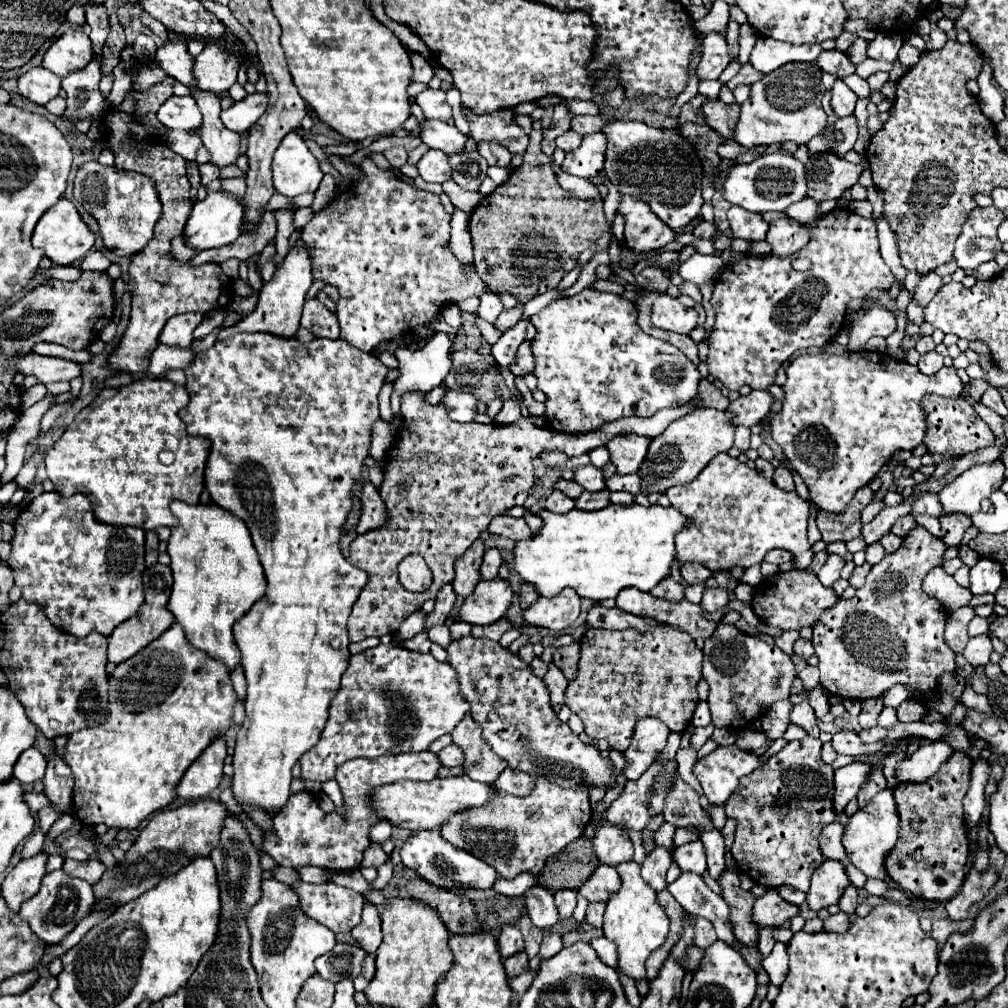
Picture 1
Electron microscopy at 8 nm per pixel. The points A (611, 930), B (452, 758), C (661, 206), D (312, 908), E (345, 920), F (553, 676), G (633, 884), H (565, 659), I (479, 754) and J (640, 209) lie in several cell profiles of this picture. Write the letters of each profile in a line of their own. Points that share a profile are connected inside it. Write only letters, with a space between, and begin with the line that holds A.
A G
B
C
D E
F
H
I
J

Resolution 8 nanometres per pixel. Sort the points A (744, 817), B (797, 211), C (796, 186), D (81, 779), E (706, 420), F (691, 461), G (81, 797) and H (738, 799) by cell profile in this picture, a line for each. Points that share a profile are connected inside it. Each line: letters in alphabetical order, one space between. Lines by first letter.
A H
B
C
D G
E F

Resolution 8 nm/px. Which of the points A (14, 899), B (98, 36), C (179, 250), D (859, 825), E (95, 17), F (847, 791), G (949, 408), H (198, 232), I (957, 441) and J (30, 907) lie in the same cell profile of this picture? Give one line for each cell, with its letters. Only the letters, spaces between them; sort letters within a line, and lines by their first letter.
A
B E
C
D
F
G I
H
J

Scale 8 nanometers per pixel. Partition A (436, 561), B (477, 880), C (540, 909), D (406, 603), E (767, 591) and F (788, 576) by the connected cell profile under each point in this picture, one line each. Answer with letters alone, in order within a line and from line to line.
A D
B
C
E F

